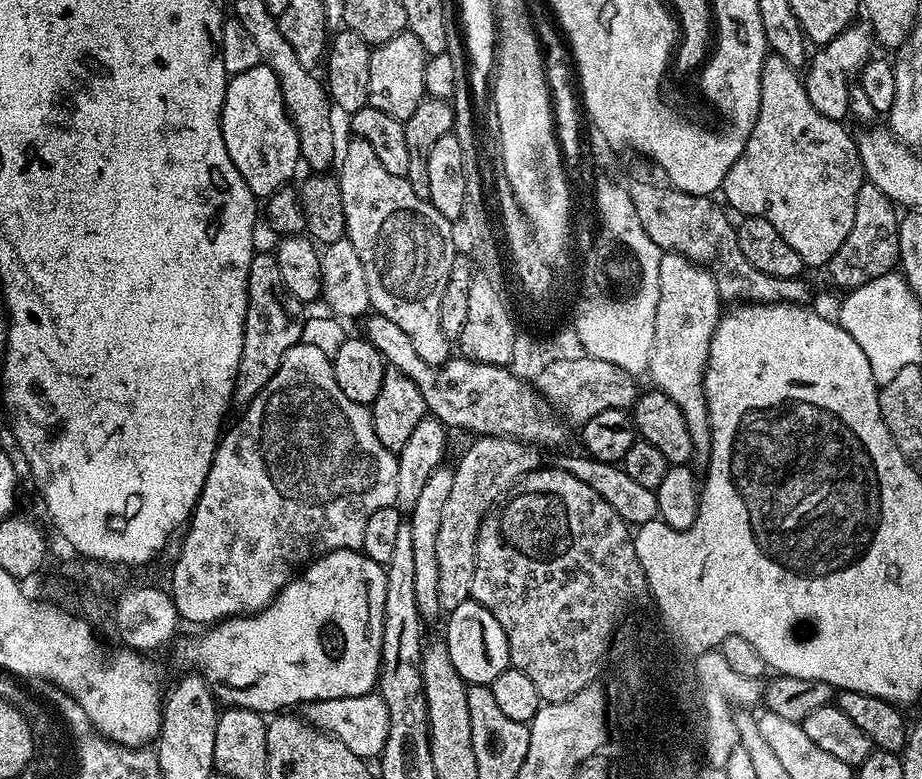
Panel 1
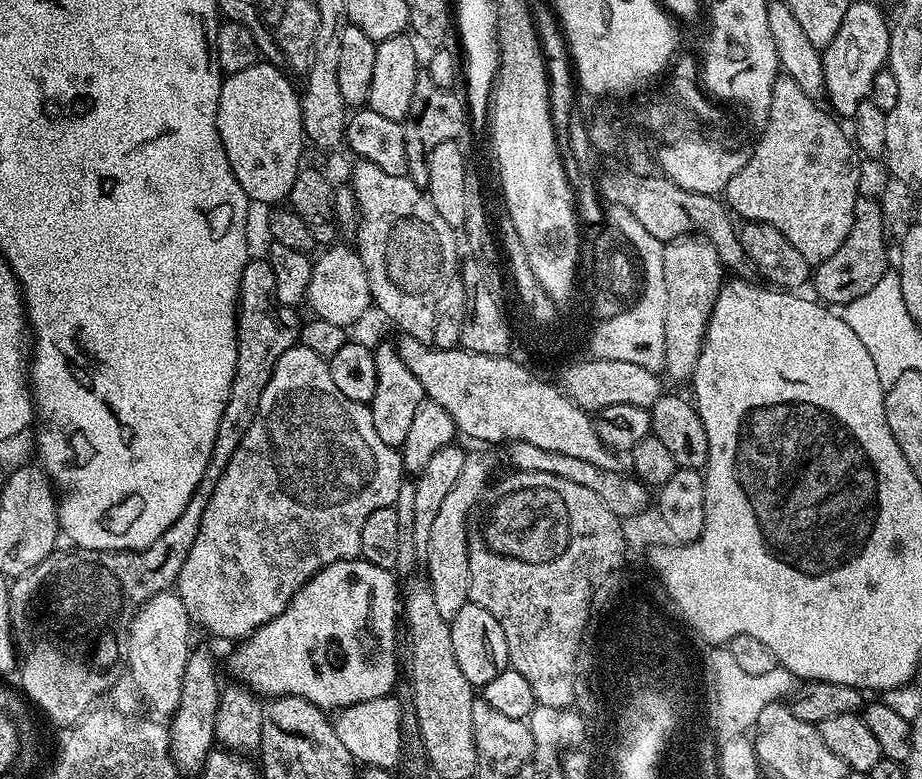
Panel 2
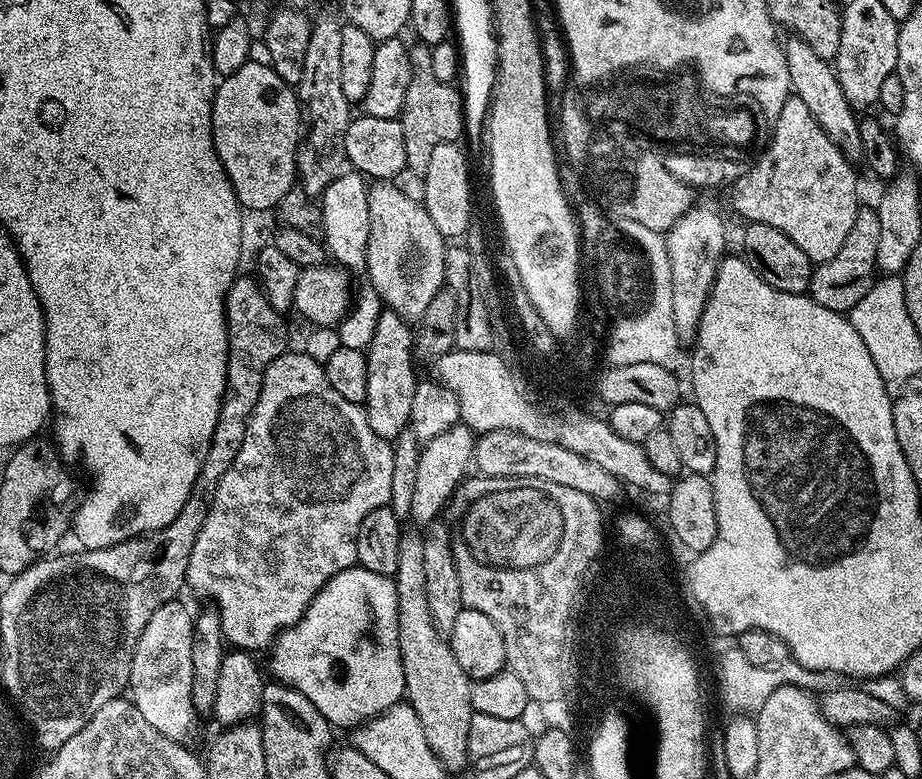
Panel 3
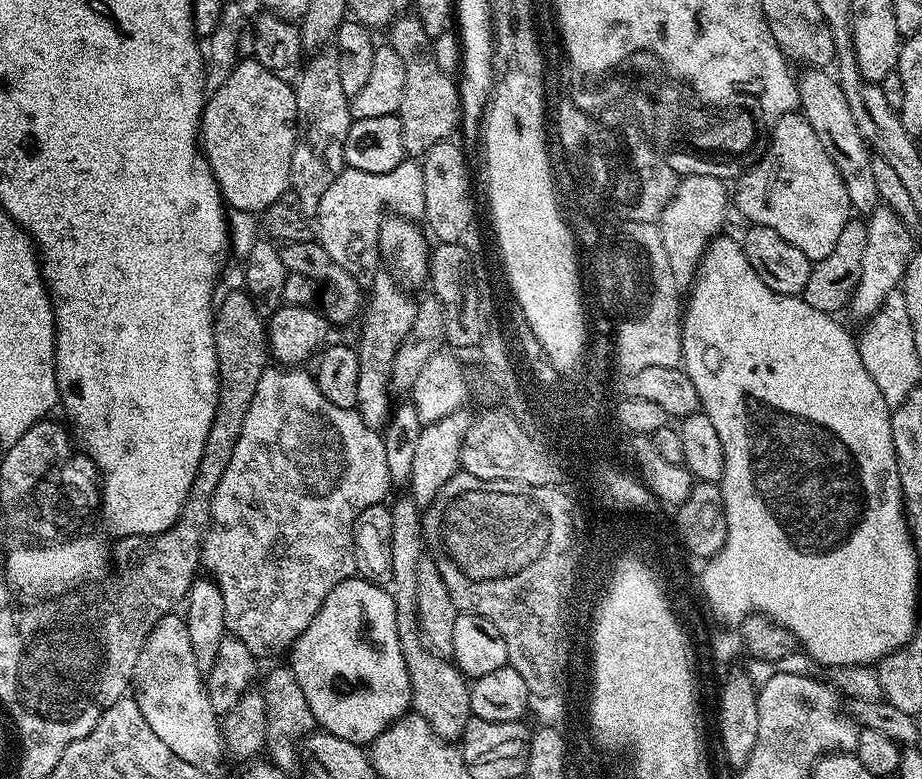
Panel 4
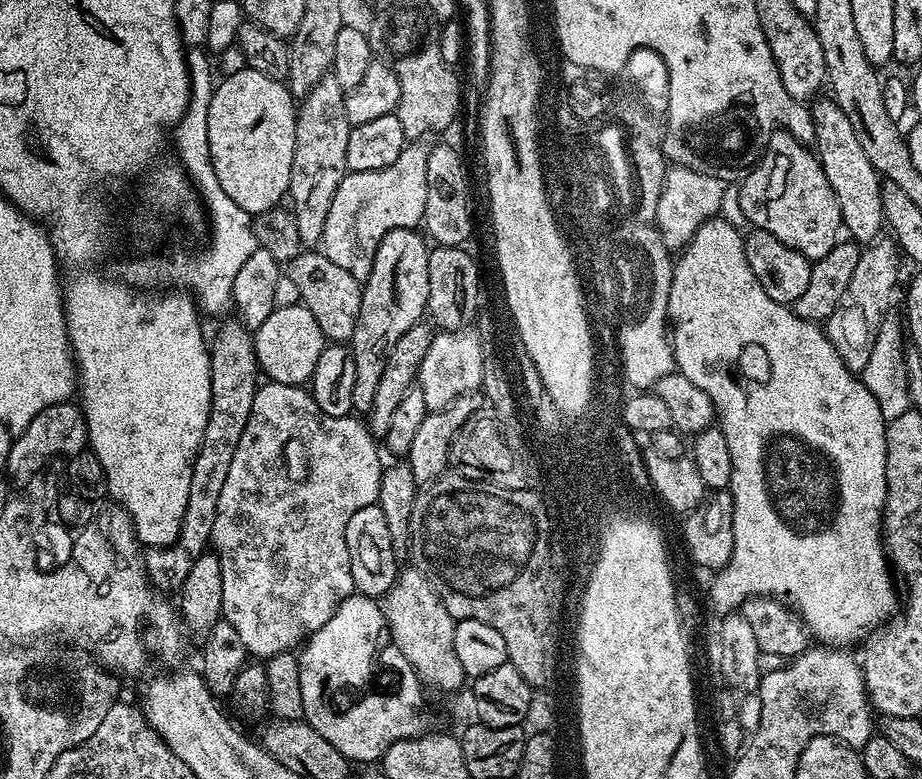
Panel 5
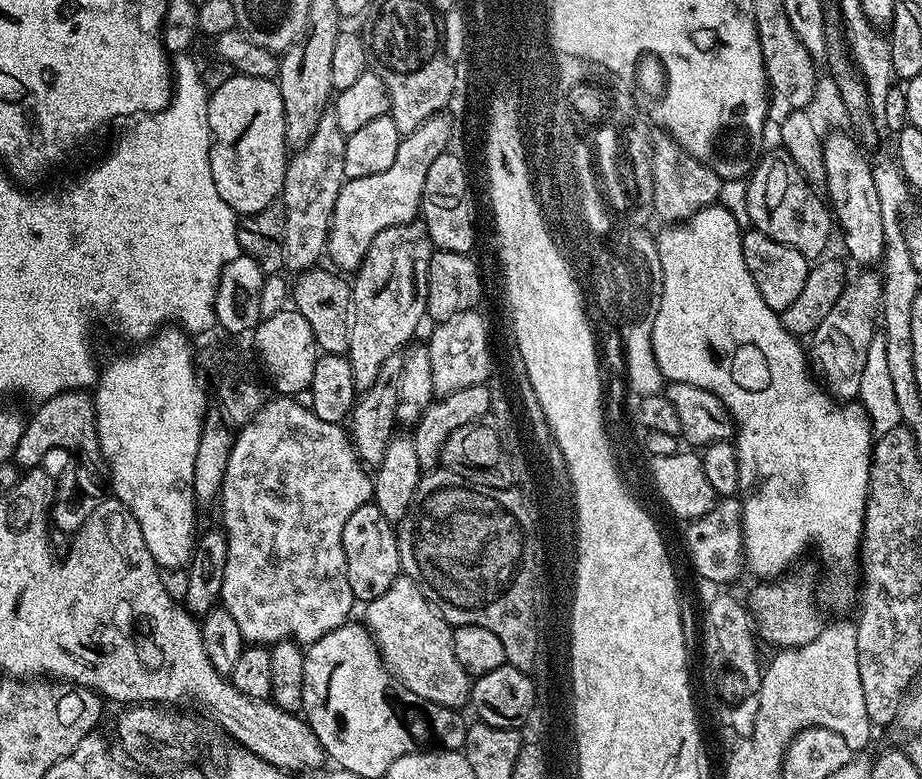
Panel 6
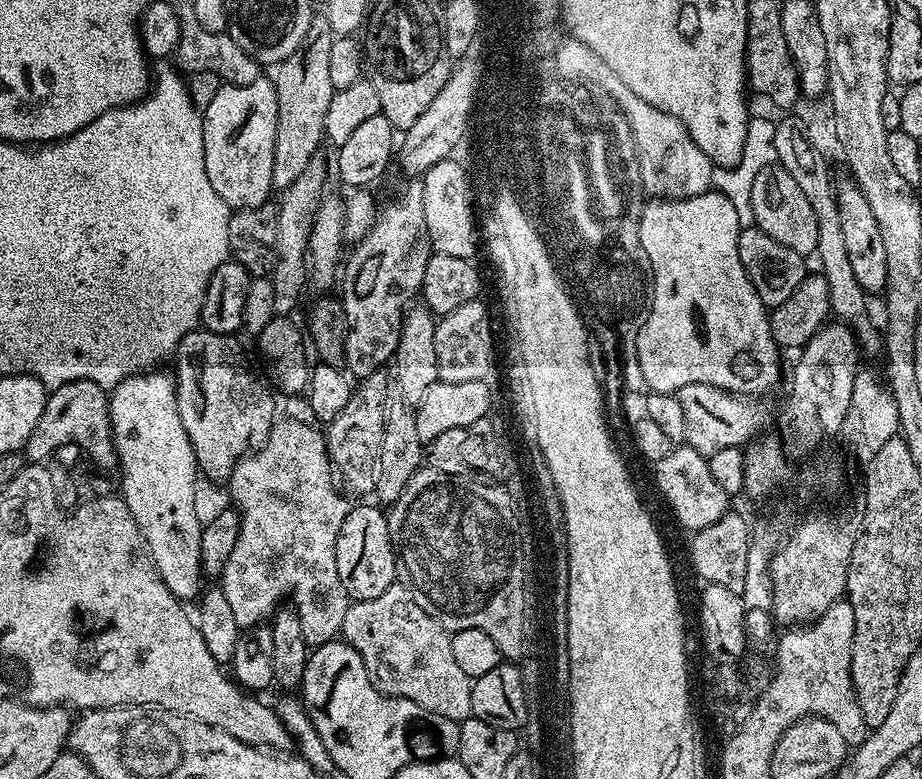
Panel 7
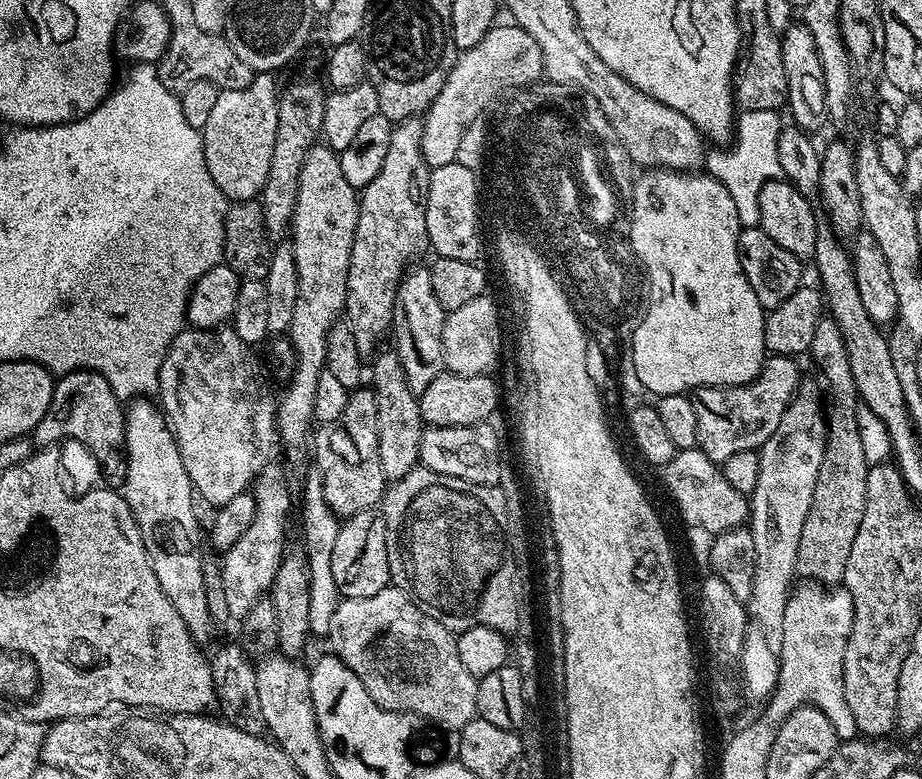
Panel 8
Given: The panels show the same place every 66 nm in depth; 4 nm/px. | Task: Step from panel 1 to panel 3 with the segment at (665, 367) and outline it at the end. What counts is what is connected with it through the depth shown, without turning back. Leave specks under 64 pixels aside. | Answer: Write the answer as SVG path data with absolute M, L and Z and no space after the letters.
M693 203L689 212L684 212L674 222L674 226L669 228L664 236L666 253L670 260L671 297L673 299L674 326L680 338L695 337L696 330L700 325L702 310L708 301L708 294L712 289L712 283L716 277L716 267L720 265L722 257L725 255L724 249L724 220L720 217L720 212L712 204Z

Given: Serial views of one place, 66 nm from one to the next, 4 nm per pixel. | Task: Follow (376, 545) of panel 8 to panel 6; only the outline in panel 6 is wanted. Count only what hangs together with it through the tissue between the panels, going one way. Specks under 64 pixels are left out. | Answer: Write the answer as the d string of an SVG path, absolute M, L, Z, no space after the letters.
M375 502L358 506L354 514L346 521L346 530L342 530L342 546L346 562L346 578L350 582L350 590L357 601L377 600L401 575L400 551L396 541L396 530L393 521L378 510Z

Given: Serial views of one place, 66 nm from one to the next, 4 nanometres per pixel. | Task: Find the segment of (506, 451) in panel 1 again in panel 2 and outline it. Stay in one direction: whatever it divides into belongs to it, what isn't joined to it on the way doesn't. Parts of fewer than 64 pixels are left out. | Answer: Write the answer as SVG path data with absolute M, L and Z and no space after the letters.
M469 451L465 455L462 474L458 474L458 482L454 482L454 490L446 494L422 548L423 563L424 560L428 563L426 579L430 582L430 590L434 590L434 602L438 605L438 614L442 614L442 618L450 622L456 617L458 610L462 610L462 606L470 602L468 599L470 590L468 518L472 514L472 509L479 504L480 497L489 487L493 479L491 476L492 460L486 453Z

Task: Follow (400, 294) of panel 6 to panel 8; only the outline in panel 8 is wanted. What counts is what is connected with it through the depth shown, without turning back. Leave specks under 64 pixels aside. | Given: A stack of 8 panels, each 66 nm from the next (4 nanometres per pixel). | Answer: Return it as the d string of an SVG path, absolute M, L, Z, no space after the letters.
M416 118L401 120L393 127L390 150L386 150L386 162L382 162L378 178L365 186L358 196L360 213L346 274L343 315L348 316L347 327L354 334L354 342L364 358L371 357L381 347L380 339L387 332L389 335L396 291L404 273L416 262L411 260L418 259L430 248L426 234L430 167L421 148L423 128L423 123Z

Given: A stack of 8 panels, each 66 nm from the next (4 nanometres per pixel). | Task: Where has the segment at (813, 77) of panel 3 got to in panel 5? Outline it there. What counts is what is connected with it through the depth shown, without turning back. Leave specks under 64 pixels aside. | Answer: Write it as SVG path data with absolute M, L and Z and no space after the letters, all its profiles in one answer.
M831 98L817 99L811 105L810 119L814 122L814 151L820 161L826 180L834 190L840 207L840 222L845 233L848 232L853 241L867 246L881 235L885 227L882 208L881 173L866 158L866 150L862 150L862 142L858 142L858 134L854 134L854 126L850 126L850 118L836 105Z

